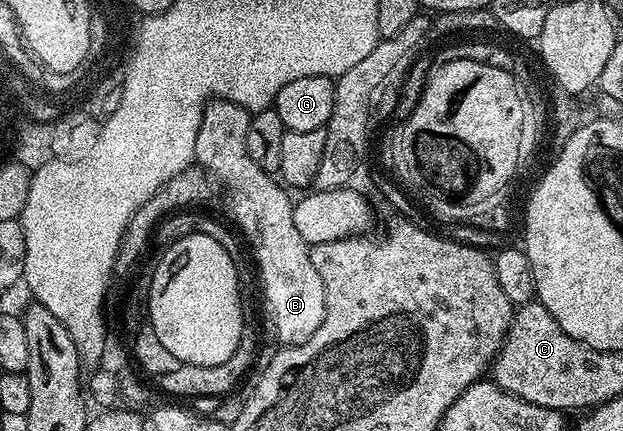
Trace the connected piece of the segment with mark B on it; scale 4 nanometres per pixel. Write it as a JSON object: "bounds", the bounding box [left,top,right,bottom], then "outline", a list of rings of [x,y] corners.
{"bounds":[195,98,324,346],"outline":[[[213,98],[204,107],[196,137],[195,161],[215,181],[217,178],[232,197],[228,210],[236,221],[235,229],[244,233],[243,241],[252,245],[260,282],[264,285],[264,306],[281,343],[301,346],[318,332],[324,319],[324,285],[318,272],[314,272],[309,243],[304,242],[302,232],[294,228],[294,202],[288,199],[289,191],[273,175],[258,168],[258,164],[250,160],[250,152],[246,152],[246,128],[250,128],[251,119],[252,114],[246,108],[225,98]]]}

